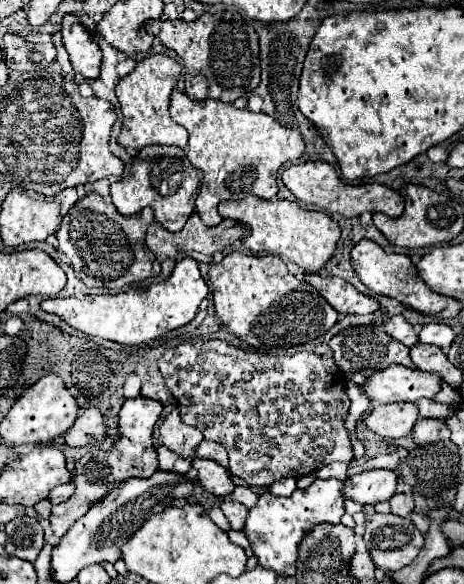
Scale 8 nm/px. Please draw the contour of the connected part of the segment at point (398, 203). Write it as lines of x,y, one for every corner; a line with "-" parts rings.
323,160
293,164
293,166
285,168
281,180
297,200
301,200
305,204
313,204
313,206
317,206
329,214
339,212
345,218
359,216
365,210
383,212
391,218
397,218
403,214
403,208
405,208
405,200
401,198
399,192
395,192
383,184
377,184
377,182
373,182
373,184
349,184
337,176
337,172
331,164
327,164

